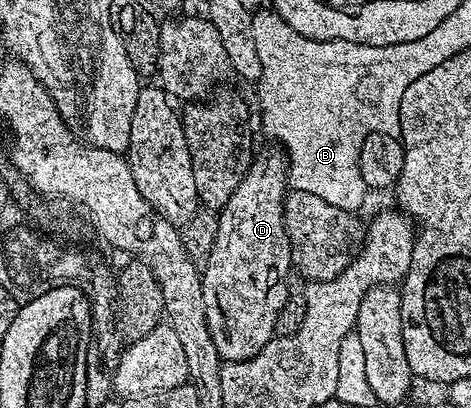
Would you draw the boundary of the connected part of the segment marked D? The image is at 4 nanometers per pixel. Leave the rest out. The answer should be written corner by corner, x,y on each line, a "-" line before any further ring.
278,146
270,147
260,147
256,151
245,178
241,178
241,186
237,186
237,190
233,192
233,198
229,198
229,202
225,202
225,206
218,209
217,238
213,241
213,250
209,254
206,264
202,265
201,268
203,273
203,293
205,294
205,319
209,321
209,334
213,334
213,343
217,346
217,354
224,362
253,358
253,354
257,354
271,341
275,336
277,314
281,311
281,306
285,306
285,298
289,291
287,275
292,275
293,269
291,267
291,251
289,250
289,234
285,230
285,210
283,209
283,199
286,198
289,191
287,183
287,154

